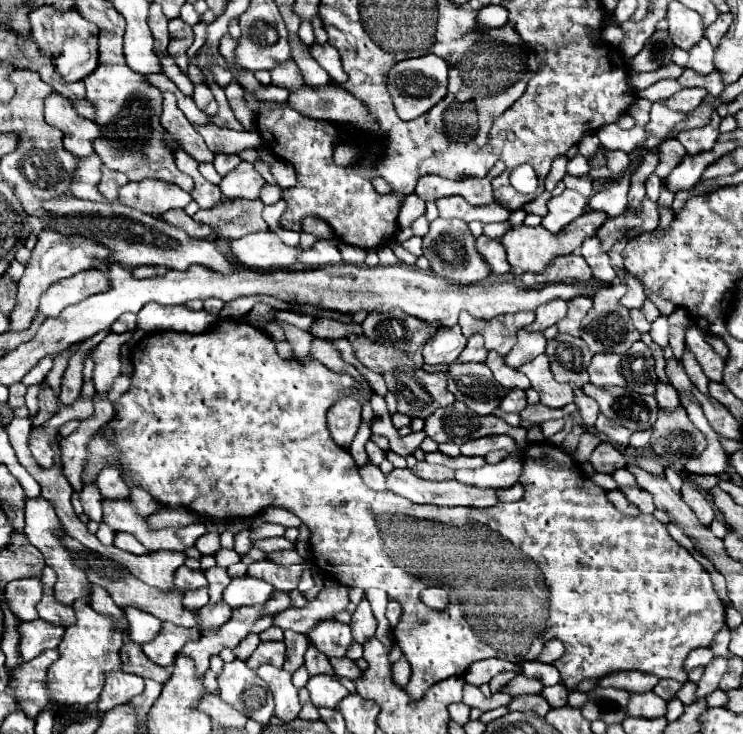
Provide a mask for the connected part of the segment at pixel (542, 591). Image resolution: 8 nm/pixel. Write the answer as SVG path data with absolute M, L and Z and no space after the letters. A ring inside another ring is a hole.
M222 319L216 323L216 327L208 333L178 333L178 331L158 331L152 335L146 335L142 341L136 343L136 347L130 353L134 375L130 389L116 401L116 423L106 423L100 427L100 431L88 441L88 457L82 471L82 483L94 483L98 473L104 467L116 467L120 471L128 471L130 479L142 487L166 507L188 507L190 511L206 517L206 519L248 519L256 517L266 507L282 507L292 511L300 517L300 521L310 529L310 553L312 561L326 571L332 579L346 587L380 587L388 593L390 599L398 601L402 605L402 619L394 627L396 643L400 645L404 657L412 665L412 677L410 683L404 687L408 691L410 699L422 699L424 693L436 685L442 679L448 679L452 675L464 675L468 667L474 661L496 657L496 647L528 647L528 661L532 661L540 651L542 645L550 639L560 639L566 647L566 653L556 661L556 669L560 671L562 683L568 689L574 689L584 679L602 679L616 671L642 671L652 673L656 677L670 677L680 683L688 679L684 671L684 659L692 649L708 647L714 635L726 625L726 613L724 603L712 589L712 581L708 571L692 557L692 553L676 543L666 525L654 519L654 515L638 515L638 517L626 517L622 515L608 499L606 491L598 487L592 479L582 475L580 465L564 453L558 445L552 443L530 443L524 451L524 471L520 473L520 485L524 487L524 497L516 503L500 503L496 507L476 509L476 507L436 507L436 505L416 505L408 499L392 493L392 491L372 491L364 485L364 481L358 475L358 467L352 457L336 457L336 455L320 455L320 441L328 439L326 435L326 411L344 395L352 395L360 403L368 403L374 395L370 385L366 381L356 381L348 373L336 373L330 371L326 365L322 365L316 359L282 359L276 353L274 341L268 333L262 329L242 321L242 319ZM104 431L114 431L114 437L106 437ZM430 585L442 585L448 589L450 603L446 609L436 611L430 607L424 607L420 601L420 591Z

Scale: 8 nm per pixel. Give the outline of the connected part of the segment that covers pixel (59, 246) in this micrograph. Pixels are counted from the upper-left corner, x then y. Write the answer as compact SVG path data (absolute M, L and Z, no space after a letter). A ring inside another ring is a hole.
M44 229L38 235L38 243L32 249L32 257L26 263L26 271L22 275L22 279L18 281L18 295L16 295L16 307L12 309L12 327L10 331L24 331L30 327L36 311L38 311L38 303L42 293L56 281L72 277L84 269L102 269L104 265L108 265L108 249L100 247L96 241L86 239L82 235L60 235L56 231Z

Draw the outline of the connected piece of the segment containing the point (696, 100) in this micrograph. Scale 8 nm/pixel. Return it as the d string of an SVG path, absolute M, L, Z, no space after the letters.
M694 87L694 89L682 89L682 91L678 91L670 99L666 99L664 103L668 103L668 107L672 107L672 111L690 113L690 111L694 111L702 103L704 97L706 97L706 91Z

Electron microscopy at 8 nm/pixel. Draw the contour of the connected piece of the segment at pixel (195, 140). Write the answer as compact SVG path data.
M162 93L162 97L164 97L164 111L160 121L162 121L162 127L174 137L178 147L184 149L200 163L214 161L214 153L208 149L204 139L200 139L200 133L190 125L184 113L176 107L176 97L172 93Z

